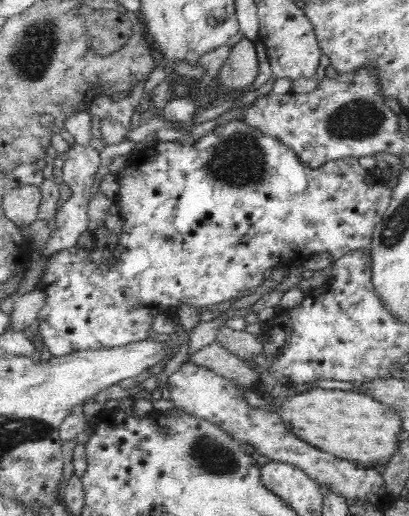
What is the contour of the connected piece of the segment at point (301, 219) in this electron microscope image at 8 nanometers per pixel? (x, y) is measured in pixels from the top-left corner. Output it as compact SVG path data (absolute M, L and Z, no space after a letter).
M238 120L216 127L212 133L204 135L196 143L180 145L175 141L166 141L147 146L135 152L128 167L118 175L119 191L115 199L120 205L118 215L123 219L124 229L120 233L110 233L104 223L96 226L93 230L87 227L94 247L82 249L82 247L70 247L53 255L46 262L42 271L40 281L35 285L36 290L43 291L45 299L44 306L38 315L38 333L44 339L42 345L48 347L52 356L64 357L64 355L75 354L78 351L101 350L126 345L127 343L139 342L149 338L152 323L158 315L178 312L181 306L216 308L222 306L231 299L234 299L242 291L251 291L264 283L266 271L275 270L279 266L303 265L307 259L314 254L328 251L332 253L333 259L340 259L341 255L356 251L357 248L366 250L371 245L374 231L381 227L388 206L391 204L391 193L386 183L370 174L358 163L358 158L342 158L336 161L324 163L318 169L312 169L304 165L298 156L281 144L279 139L268 137L261 131L250 127Z

